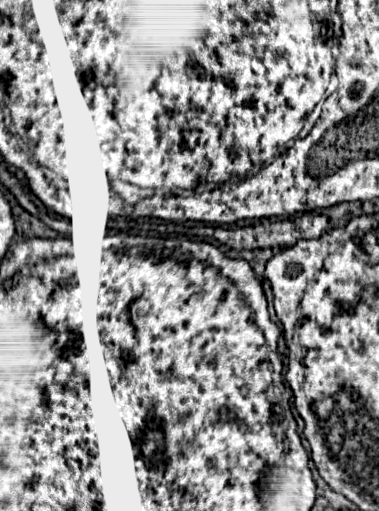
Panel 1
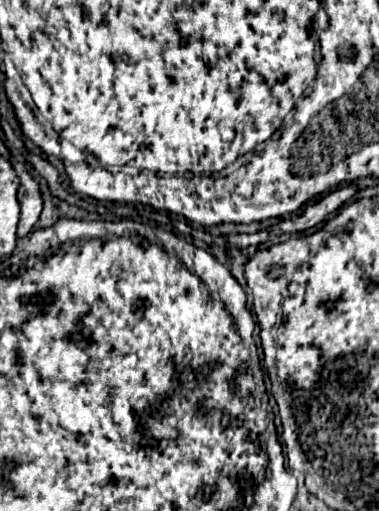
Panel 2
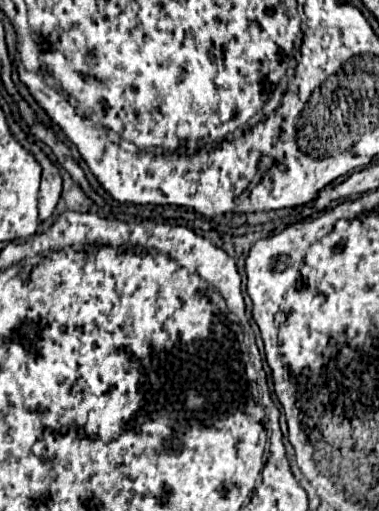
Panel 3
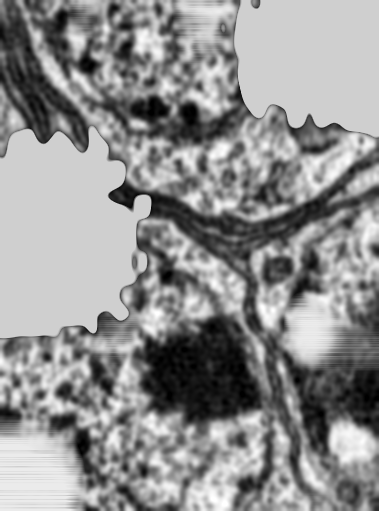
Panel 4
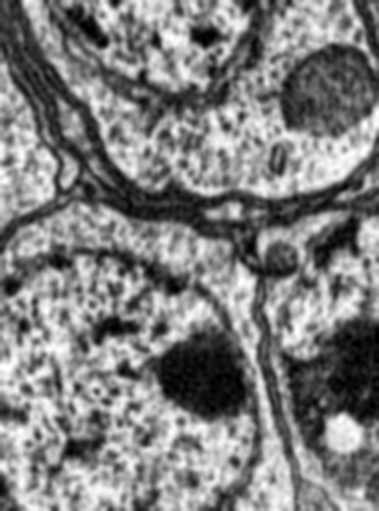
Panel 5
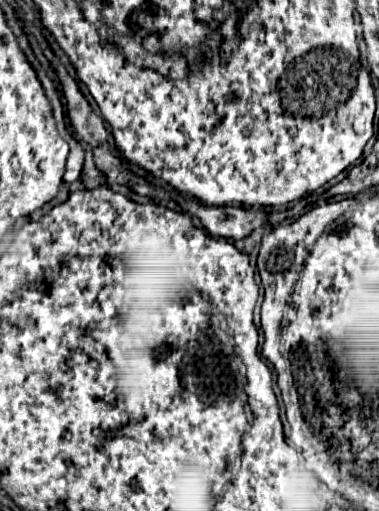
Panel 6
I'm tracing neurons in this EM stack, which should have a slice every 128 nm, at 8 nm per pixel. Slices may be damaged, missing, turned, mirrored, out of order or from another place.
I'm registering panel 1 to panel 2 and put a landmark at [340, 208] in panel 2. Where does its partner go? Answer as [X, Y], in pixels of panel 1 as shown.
[351, 211]

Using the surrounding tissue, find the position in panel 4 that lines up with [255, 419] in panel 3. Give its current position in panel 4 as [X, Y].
[262, 419]

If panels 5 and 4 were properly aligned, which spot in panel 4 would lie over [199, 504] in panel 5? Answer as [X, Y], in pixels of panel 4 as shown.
[195, 498]

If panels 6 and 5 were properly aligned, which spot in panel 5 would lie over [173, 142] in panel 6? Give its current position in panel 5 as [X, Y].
[173, 141]

